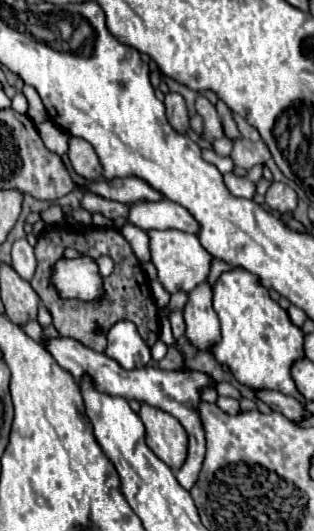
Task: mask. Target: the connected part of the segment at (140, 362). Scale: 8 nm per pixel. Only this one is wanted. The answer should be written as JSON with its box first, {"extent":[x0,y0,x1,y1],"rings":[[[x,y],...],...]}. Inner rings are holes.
{"extent":[104,322,152,370],"rings":[[[132,322],[114,324],[108,332],[108,348],[104,354],[116,360],[124,370],[142,368],[152,360],[150,348],[144,344]]]}

